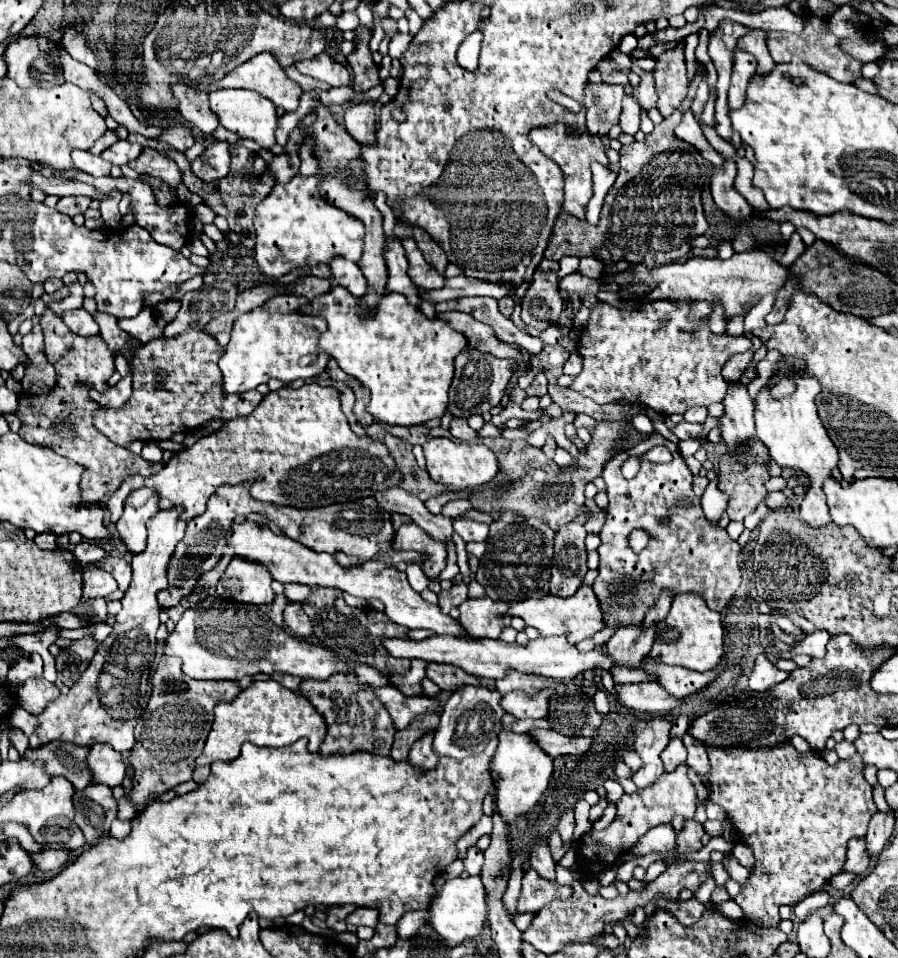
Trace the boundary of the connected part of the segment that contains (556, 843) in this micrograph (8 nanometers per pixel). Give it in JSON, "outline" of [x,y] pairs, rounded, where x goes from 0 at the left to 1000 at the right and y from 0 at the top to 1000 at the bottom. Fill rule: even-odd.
{"outline":[[[616,868],[616,871],[611,873],[611,887],[614,887],[618,900],[622,900],[622,898],[627,896],[627,891],[631,889],[631,885],[627,883],[627,879],[625,879],[625,875],[622,875],[620,868]]]}

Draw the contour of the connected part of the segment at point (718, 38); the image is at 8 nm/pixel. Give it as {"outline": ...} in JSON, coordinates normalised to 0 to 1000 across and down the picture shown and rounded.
{"outline":[[[812,21],[812,27],[805,23],[790,40],[790,58],[801,77],[798,86],[798,104],[796,104],[796,125],[805,125],[805,111],[810,111],[810,92],[816,71],[816,54],[821,50],[821,42],[832,35],[832,27],[818,25]]]}

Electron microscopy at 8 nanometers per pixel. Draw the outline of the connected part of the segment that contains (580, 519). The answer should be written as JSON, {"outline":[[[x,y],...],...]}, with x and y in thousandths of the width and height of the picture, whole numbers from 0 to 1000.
{"outline":[[[654,528],[645,530],[645,537],[634,547],[618,555],[618,580],[614,589],[614,620],[634,624],[643,618],[654,599],[654,574],[651,574],[651,545],[658,541]]]}

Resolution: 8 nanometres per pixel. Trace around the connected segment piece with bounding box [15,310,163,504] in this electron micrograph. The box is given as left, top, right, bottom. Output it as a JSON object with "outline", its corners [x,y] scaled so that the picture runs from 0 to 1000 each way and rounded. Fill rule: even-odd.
{"outline":[[[57,324],[48,326],[46,342],[50,349],[50,372],[63,386],[63,399],[52,411],[23,413],[19,418],[17,434],[23,438],[21,453],[30,461],[55,466],[68,476],[90,482],[95,489],[90,499],[90,520],[95,526],[117,524],[144,495],[175,495],[182,489],[179,482],[166,482],[157,474],[148,474],[146,470],[126,463],[104,443],[104,430],[112,426],[112,422],[108,422],[99,409],[104,405],[112,411],[121,407],[119,395],[128,388],[128,370],[119,365],[110,351],[81,349]]]}

